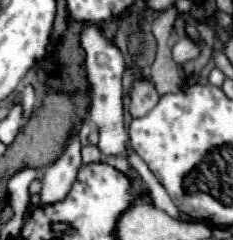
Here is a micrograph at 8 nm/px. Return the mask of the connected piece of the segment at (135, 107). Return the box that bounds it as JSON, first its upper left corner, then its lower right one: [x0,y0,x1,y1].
[130,81,158,117]

